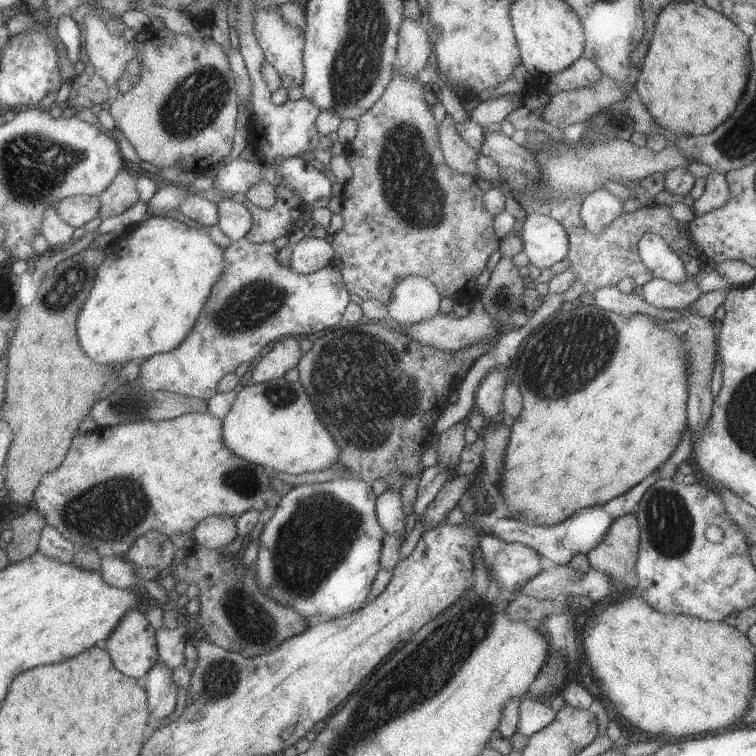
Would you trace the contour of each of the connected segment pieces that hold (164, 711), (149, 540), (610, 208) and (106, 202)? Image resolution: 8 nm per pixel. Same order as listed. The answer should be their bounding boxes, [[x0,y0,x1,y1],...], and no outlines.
[[145,660,177,718],[123,531,175,570],[579,187,622,234],[97,166,137,221]]

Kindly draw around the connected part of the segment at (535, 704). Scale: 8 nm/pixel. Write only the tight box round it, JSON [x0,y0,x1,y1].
[515,698,555,737]

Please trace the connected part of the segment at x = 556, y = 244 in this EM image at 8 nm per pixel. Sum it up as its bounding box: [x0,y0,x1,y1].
[517,214,569,270]

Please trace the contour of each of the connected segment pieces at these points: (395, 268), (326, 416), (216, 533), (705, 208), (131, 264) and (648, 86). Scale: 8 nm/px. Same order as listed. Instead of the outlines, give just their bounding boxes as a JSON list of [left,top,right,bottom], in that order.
[[330,71,500,305],[296,321,492,490],[191,516,237,550],[689,171,729,215],[76,218,223,366],[634,2,750,136]]

